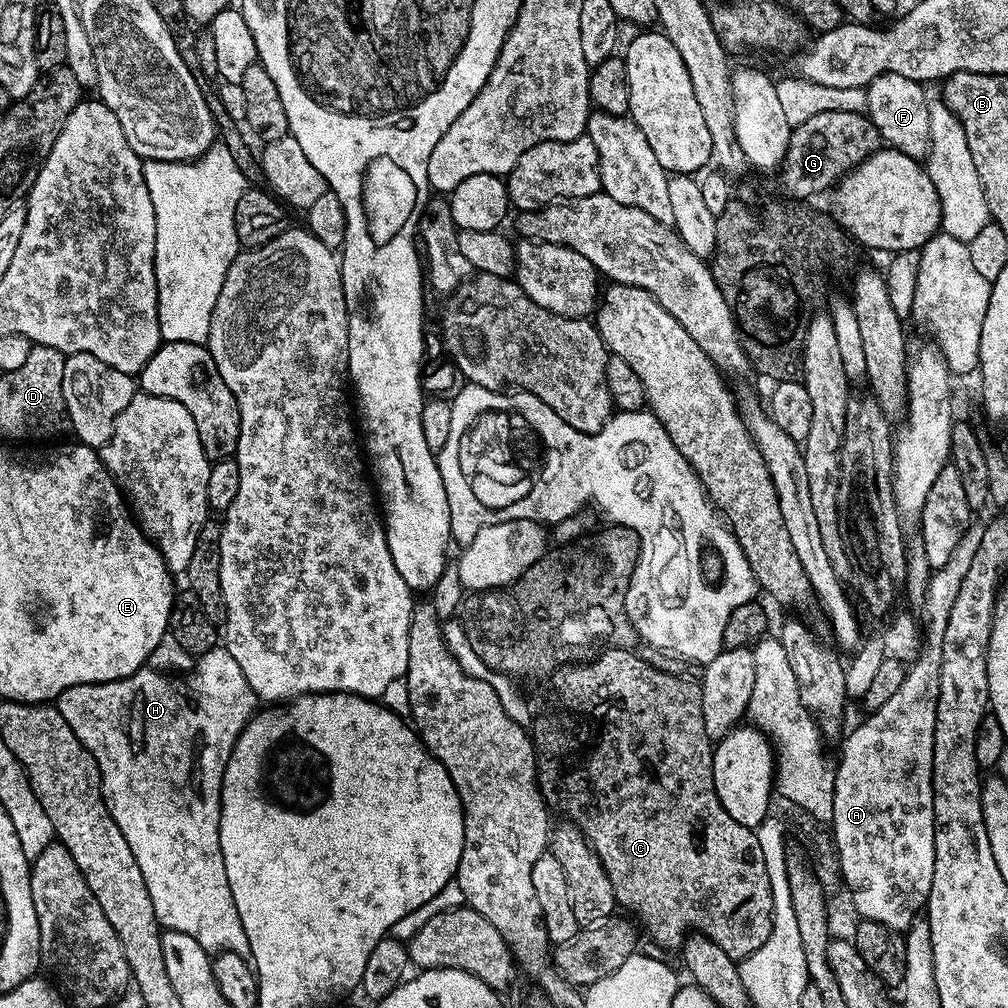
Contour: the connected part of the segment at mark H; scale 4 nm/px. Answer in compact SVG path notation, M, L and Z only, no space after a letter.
M226 646L212 648L204 656L199 657L199 659L195 661L191 672L181 675L179 678L173 678L171 675L163 672L141 670L121 680L111 680L110 682L102 682L101 684L79 684L78 686L70 686L66 690L62 690L62 694L56 697L54 706L60 711L62 718L66 718L70 730L74 730L78 742L82 742L82 746L86 750L90 750L90 754L98 762L100 787L104 790L104 801L108 807L108 812L114 818L114 822L118 822L118 830L122 830L122 838L126 838L126 843L130 845L130 850L134 854L134 862L138 862L138 870L142 870L142 878L146 878L146 890L150 890L150 898L154 902L154 914L156 915L156 921L160 923L161 929L190 934L190 938L194 938L194 942L198 942L198 946L202 946L209 954L229 952L230 954L238 954L245 958L251 957L250 942L246 938L246 930L242 930L242 918L238 918L238 906L234 906L232 876L228 876L228 856L224 856L224 780L228 780L228 767L232 765L232 750L238 742L238 738L242 734L244 727L246 727L249 720L256 715L258 711L258 701L254 690L250 686L250 682L246 682L246 674L242 674L242 666L238 666L238 662L234 662L234 654L230 654L230 650Z

